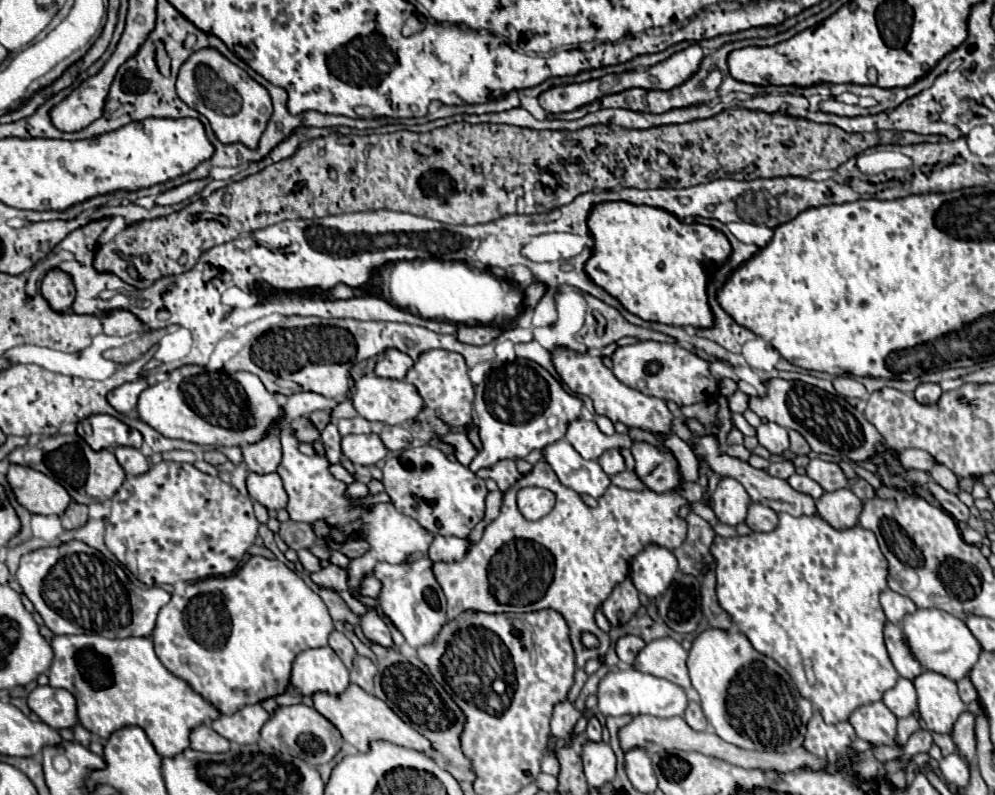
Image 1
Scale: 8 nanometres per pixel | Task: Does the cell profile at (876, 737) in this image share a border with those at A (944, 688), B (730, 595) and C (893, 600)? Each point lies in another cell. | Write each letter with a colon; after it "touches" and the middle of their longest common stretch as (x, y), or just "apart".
A: apart
B: touches (861, 706)
C: apart

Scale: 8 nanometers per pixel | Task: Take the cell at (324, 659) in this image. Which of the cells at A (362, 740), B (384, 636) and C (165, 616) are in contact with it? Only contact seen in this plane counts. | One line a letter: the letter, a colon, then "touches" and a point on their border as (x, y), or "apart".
A: touches (329, 692)
B: apart
C: touches (300, 652)

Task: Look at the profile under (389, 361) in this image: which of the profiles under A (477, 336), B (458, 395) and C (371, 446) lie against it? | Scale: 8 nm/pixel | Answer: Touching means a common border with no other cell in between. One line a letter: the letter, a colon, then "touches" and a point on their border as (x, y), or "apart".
A: apart
B: touches (408, 370)
C: apart

